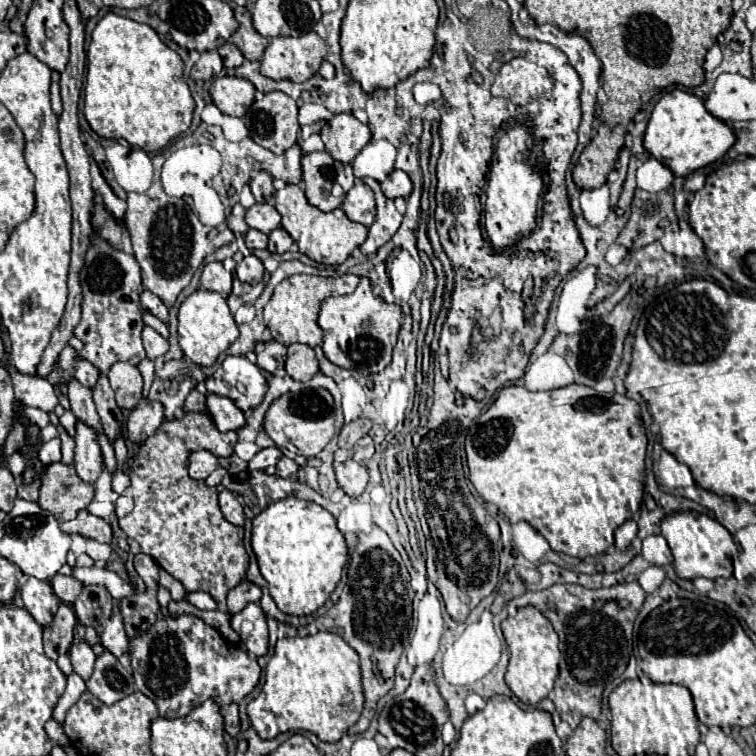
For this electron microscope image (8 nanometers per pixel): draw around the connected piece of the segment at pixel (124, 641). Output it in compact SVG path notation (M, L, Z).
M114 602L112 616L110 616L108 622L104 624L102 644L104 644L114 656L120 656L122 652L128 650L128 636L126 636L126 630L124 630L124 620L122 620L118 602Z

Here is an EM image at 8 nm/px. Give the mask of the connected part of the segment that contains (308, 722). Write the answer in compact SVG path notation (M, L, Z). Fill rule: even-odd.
M318 630L314 636L280 638L276 644L276 652L266 664L264 672L266 682L262 686L262 692L248 704L250 722L260 738L268 740L288 730L306 730L316 734L322 742L338 742L348 732L348 728L358 722L360 712L364 708L360 664L356 650L350 648L342 640L342 636L328 630Z

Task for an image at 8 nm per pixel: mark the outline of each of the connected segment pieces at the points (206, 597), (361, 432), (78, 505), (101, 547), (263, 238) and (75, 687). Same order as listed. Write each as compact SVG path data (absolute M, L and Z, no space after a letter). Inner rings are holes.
M194 592L188 596L188 600L198 608L198 610L216 610L216 602L208 592Z
M358 418L350 424L344 424L342 432L340 432L340 448L352 448L356 444L356 440L360 440L362 436L366 436L370 432L370 426L372 422L368 418Z
M52 462L44 468L38 504L52 512L58 522L72 518L78 510L92 502L94 486L80 480L72 464Z
M90 538L88 544L86 544L86 554L88 554L92 560L108 560L110 554L112 554L112 550L110 550L108 544L100 544L100 542L96 542L96 540Z
M248 230L246 236L244 236L244 240L246 240L246 246L250 250L254 250L254 248L266 248L266 244L268 244L268 236L264 232L260 232L260 230Z
M72 672L72 674L68 676L66 690L64 690L62 698L58 700L58 704L56 704L56 708L54 708L54 714L52 714L52 718L54 718L58 724L64 722L64 716L66 716L68 708L78 702L78 698L82 696L84 690L86 690L86 682L84 682L76 672Z

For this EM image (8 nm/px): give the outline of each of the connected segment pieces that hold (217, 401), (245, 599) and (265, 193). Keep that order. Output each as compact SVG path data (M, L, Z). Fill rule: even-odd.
M208 394L206 396L206 410L210 414L210 418L214 420L216 428L220 432L228 432L228 430L238 430L246 424L242 410L228 398L224 396L216 396L216 394Z
M244 578L236 588L228 592L228 612L240 612L248 602L260 602L260 598L262 590Z
M264 170L256 172L250 180L250 188L252 194L256 198L256 202L268 202L272 204L272 194L274 194L274 186L272 186L272 176Z

